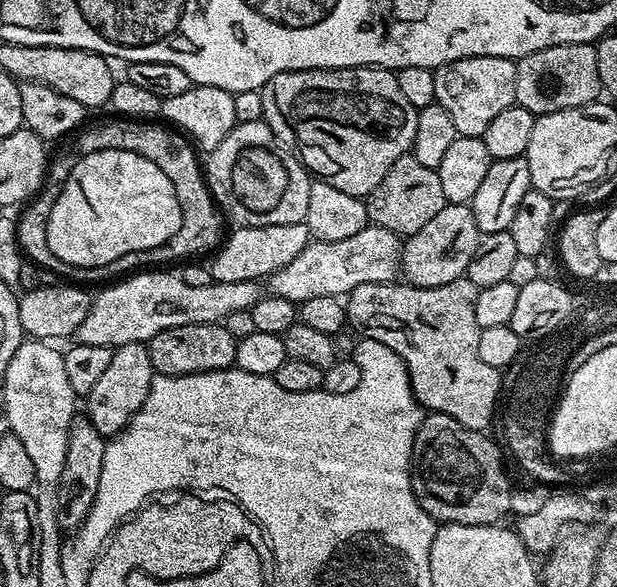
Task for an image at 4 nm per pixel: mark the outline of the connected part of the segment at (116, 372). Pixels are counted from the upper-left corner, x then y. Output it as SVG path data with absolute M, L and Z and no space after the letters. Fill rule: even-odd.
M130 342L124 346L116 346L111 351L111 359L105 367L105 373L93 384L93 388L85 396L87 411L85 417L104 436L114 436L131 423L131 417L139 411L149 396L151 382L155 379L155 369L149 360L149 352L142 342Z

